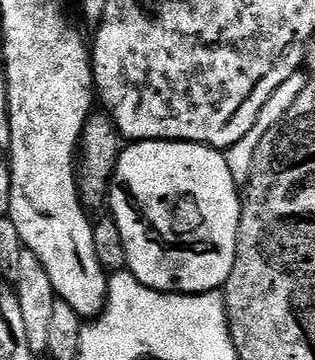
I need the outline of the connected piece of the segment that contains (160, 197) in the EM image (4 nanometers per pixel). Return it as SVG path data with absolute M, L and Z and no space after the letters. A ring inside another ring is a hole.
M137 141L128 144L119 155L115 168L115 176L111 178L109 194L109 213L114 217L117 227L121 227L121 239L125 239L125 255L127 269L142 285L155 289L159 293L214 293L222 290L229 279L229 271L233 271L233 259L237 251L237 235L241 219L241 189L235 184L229 173L229 165L224 154L207 145L195 145L192 141Z

